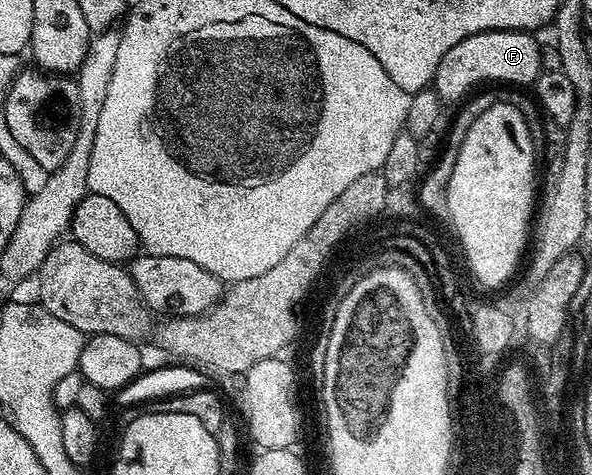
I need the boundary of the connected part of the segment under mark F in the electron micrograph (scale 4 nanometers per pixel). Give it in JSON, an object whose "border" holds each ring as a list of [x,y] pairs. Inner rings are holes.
{"border":[[[485,31],[464,37],[460,45],[452,45],[440,61],[434,74],[432,88],[443,104],[458,105],[471,94],[473,87],[482,82],[502,85],[533,84],[542,74],[542,51],[535,36],[529,31]],[[470,91],[470,92],[469,92]]]}

